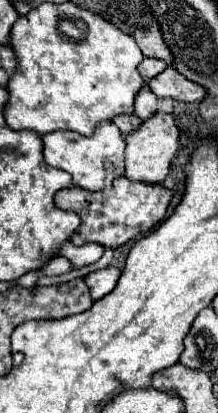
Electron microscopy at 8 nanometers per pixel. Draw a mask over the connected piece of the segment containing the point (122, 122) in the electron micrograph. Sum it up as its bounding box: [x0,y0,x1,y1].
[113,115,141,135]

